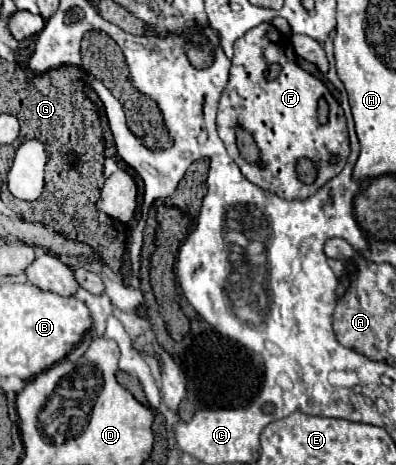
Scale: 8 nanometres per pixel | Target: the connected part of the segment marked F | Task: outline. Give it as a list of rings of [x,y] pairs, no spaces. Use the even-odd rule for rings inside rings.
[[[271,23],[257,25],[247,31],[239,41],[235,41],[235,57],[229,73],[229,83],[221,95],[217,111],[217,131],[223,139],[229,155],[239,165],[241,173],[261,189],[281,195],[283,199],[307,199],[329,179],[341,173],[349,157],[349,137],[345,115],[341,105],[333,99],[329,89],[313,75],[303,71],[295,61],[295,51],[287,35],[279,33]],[[269,63],[281,65],[281,75],[273,81],[265,81],[263,71]],[[325,99],[329,103],[329,123],[321,125],[317,121],[317,101]],[[241,123],[253,135],[261,163],[249,163],[241,157],[235,143],[235,125]],[[337,153],[339,163],[329,165],[329,157]],[[299,157],[309,157],[317,167],[317,179],[305,185],[297,179],[295,161]]]

